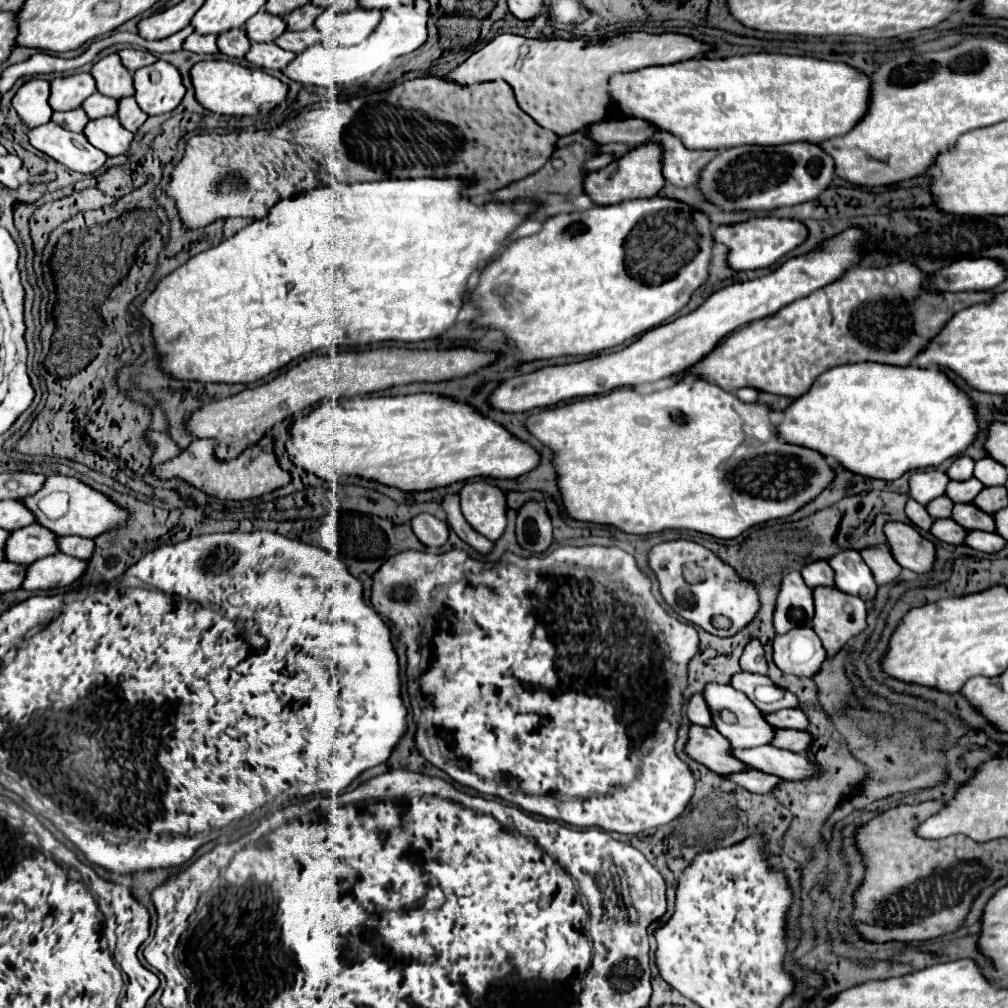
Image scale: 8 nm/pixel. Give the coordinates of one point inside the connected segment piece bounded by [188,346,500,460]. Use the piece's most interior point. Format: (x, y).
(237, 422)

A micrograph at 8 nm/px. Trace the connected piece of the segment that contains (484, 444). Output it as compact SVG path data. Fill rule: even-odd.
M410 394L410 396L378 396L352 400L326 400L308 416L290 426L290 442L286 444L290 460L308 472L326 480L338 480L340 474L356 474L374 478L386 486L400 490L430 490L470 478L518 478L540 464L540 454L524 440L516 438L502 424L478 412L472 404L440 394Z

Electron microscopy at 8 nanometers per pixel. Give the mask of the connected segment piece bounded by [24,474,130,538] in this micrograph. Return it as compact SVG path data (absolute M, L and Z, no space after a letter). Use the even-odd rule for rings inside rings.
M52 474L52 476L48 476L44 488L42 488L40 492L36 492L34 496L24 498L24 504L36 514L38 524L50 528L50 530L56 532L58 536L76 534L76 536L84 536L84 538L96 538L96 536L104 534L104 532L110 532L110 528L122 528L124 524L128 524L128 516L130 516L130 514L128 514L128 508L118 506L112 498L108 498L108 496L102 494L100 490L96 490L96 488L92 488L92 486L88 486L88 484L84 484L82 480L78 480L78 478L74 478L74 476L62 476L62 474ZM59 492L66 493L70 496L68 514L64 514L59 518L49 518L38 508L38 502L48 495L55 495Z

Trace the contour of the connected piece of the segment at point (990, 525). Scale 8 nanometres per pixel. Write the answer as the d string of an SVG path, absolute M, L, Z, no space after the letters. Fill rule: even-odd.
M956 504L952 518L968 528L968 530L984 530L984 532L994 532L994 516L976 508L974 504Z

